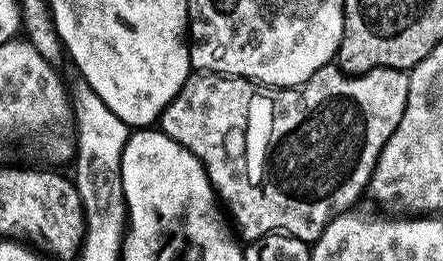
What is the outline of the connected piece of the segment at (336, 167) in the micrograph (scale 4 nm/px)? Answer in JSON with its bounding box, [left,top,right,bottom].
[160,63,409,243]

